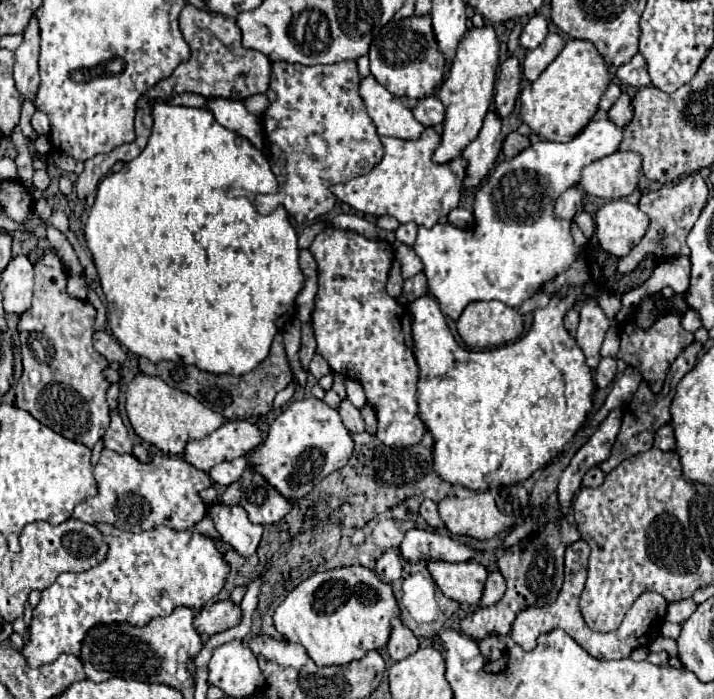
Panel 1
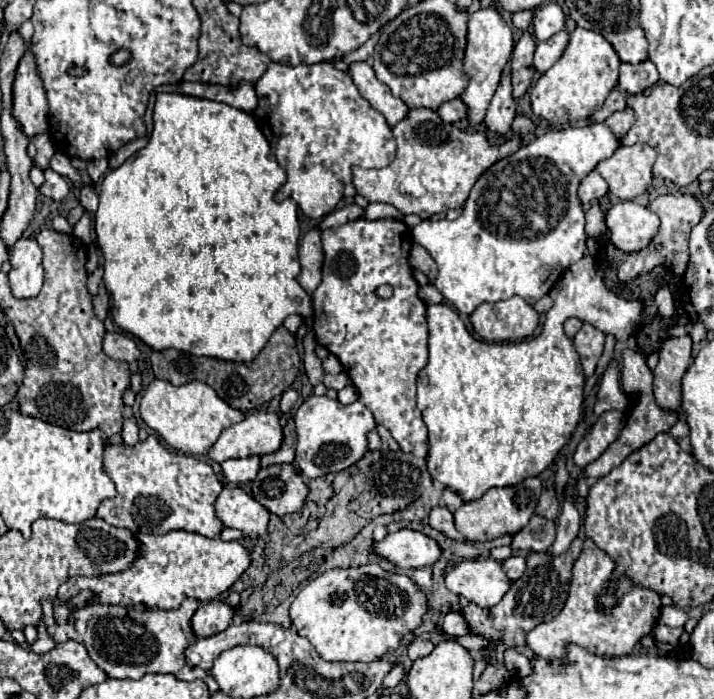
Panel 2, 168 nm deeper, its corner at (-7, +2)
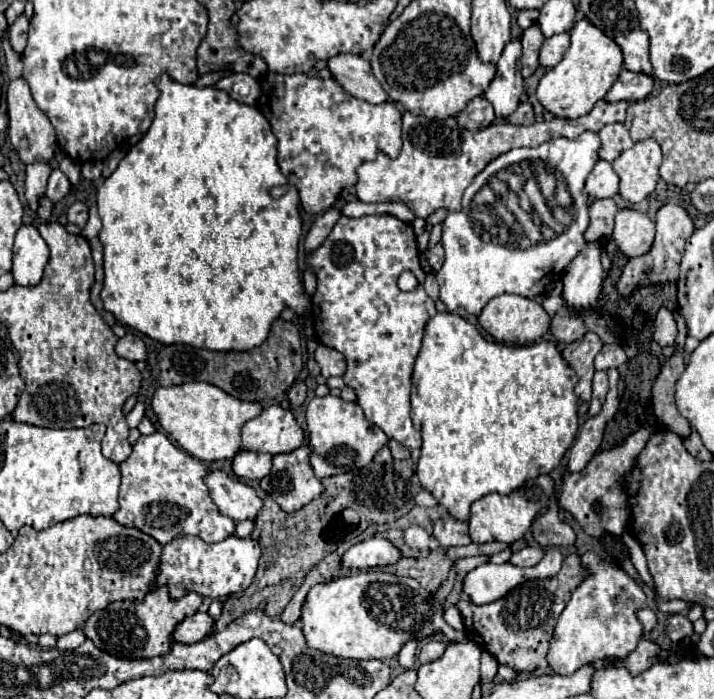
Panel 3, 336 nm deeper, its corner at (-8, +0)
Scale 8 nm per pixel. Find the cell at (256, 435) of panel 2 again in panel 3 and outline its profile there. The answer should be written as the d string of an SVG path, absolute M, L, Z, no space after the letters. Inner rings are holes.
M271 405L259 417L245 423L241 439L243 449L277 455L295 451L303 443L305 431L295 421L291 409Z

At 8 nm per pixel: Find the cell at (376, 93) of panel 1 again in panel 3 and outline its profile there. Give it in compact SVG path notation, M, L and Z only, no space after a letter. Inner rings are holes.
M339 53L327 61L327 69L343 91L357 99L367 103L383 103L389 99L379 81L373 77L369 61L361 55Z

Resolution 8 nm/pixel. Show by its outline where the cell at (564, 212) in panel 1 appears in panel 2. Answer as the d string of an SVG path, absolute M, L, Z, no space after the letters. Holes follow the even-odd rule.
M596 171L588 173L588 175L582 179L580 187L578 187L578 199L580 199L582 205L594 203L594 201L598 201L600 197L604 197L606 193L608 193L608 183L606 183Z

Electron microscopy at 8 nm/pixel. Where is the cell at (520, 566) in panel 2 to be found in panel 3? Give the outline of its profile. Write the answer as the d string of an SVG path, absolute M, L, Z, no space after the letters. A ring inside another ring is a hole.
M529 545L529 547L513 553L511 563L513 563L513 565L519 565L519 567L533 567L533 565L537 565L537 563L543 559L543 555L545 555L543 547L539 547L539 545Z

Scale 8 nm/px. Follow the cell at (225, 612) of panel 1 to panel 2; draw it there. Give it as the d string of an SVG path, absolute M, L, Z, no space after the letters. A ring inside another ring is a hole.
M214 599L196 609L196 613L192 617L192 629L194 629L196 637L210 637L210 635L226 629L232 623L234 613L236 613L236 609L232 605Z

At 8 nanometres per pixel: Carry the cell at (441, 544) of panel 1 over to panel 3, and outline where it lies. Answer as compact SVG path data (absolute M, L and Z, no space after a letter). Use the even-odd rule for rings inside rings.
M371 537L347 549L341 557L341 565L347 569L367 569L367 567L383 567L397 563L401 559L399 549L395 549L387 539Z

